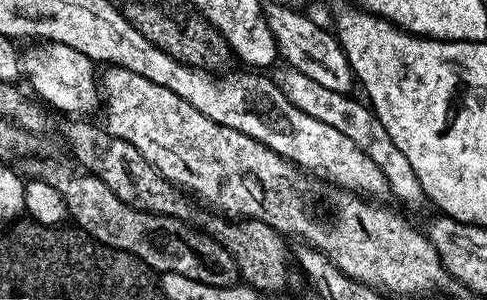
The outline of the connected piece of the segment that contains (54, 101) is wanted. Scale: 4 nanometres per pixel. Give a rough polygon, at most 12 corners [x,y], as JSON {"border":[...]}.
{"border":[[69,45],[24,50],[44,104],[75,117],[101,103],[96,64]]}

